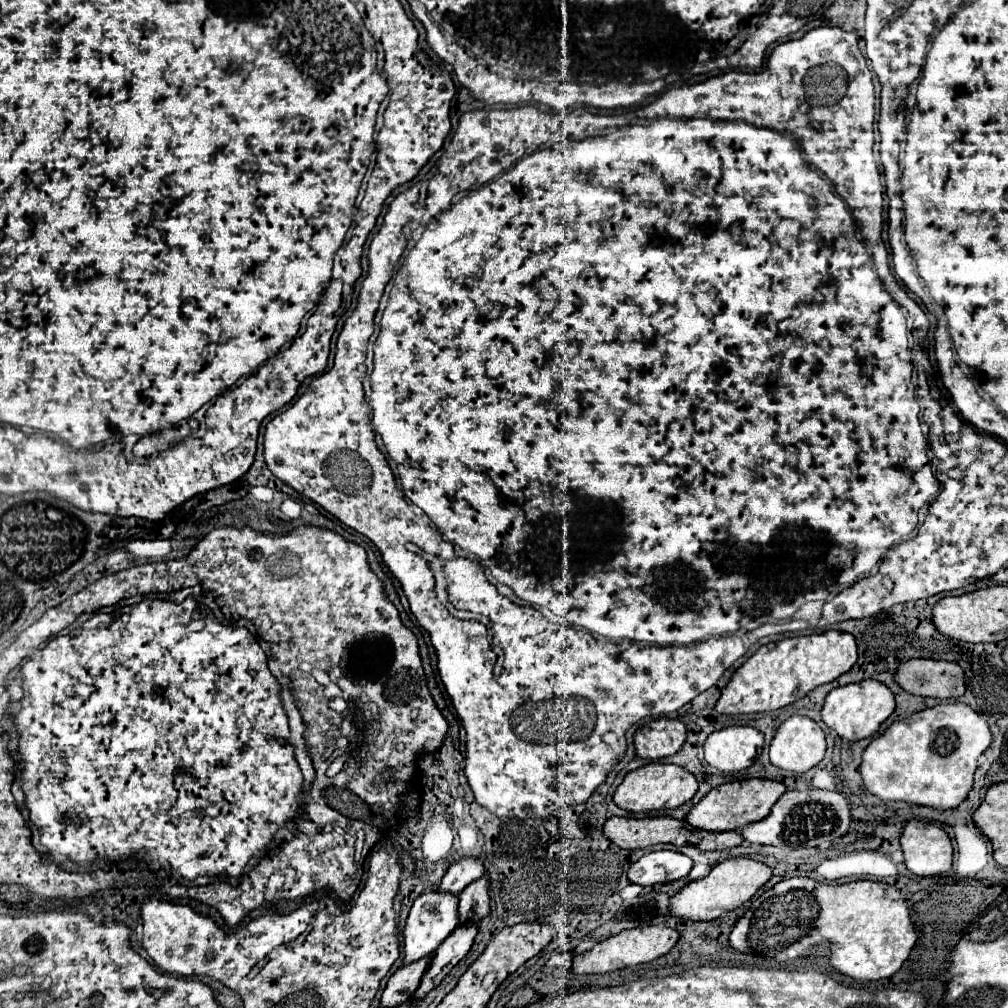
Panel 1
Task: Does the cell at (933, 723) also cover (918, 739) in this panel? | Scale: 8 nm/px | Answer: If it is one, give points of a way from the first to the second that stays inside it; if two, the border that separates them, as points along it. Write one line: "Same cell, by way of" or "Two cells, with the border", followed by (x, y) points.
Same cell, by way of (930, 733)

